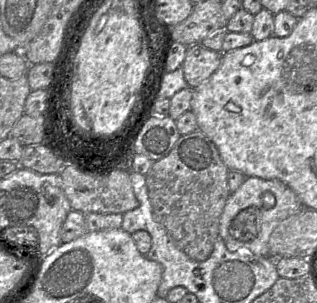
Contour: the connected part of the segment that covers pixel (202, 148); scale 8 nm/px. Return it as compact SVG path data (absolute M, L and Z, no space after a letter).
M201 130L180 135L172 150L154 161L146 176L148 196L156 219L164 226L174 244L190 259L205 261L213 251L219 236L219 221L230 191L227 183L228 168L217 147Z

